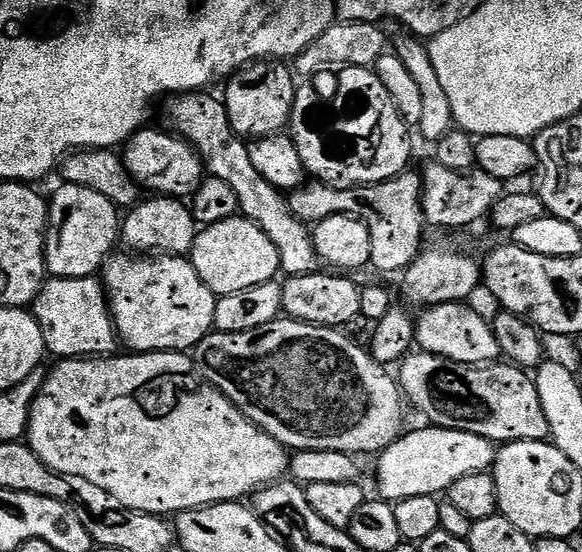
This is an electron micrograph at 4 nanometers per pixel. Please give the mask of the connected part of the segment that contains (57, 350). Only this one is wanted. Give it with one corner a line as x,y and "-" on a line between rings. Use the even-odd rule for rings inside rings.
97,276
46,279
31,311
45,339
45,347
57,358
105,358
118,347
117,328
109,310
109,297

